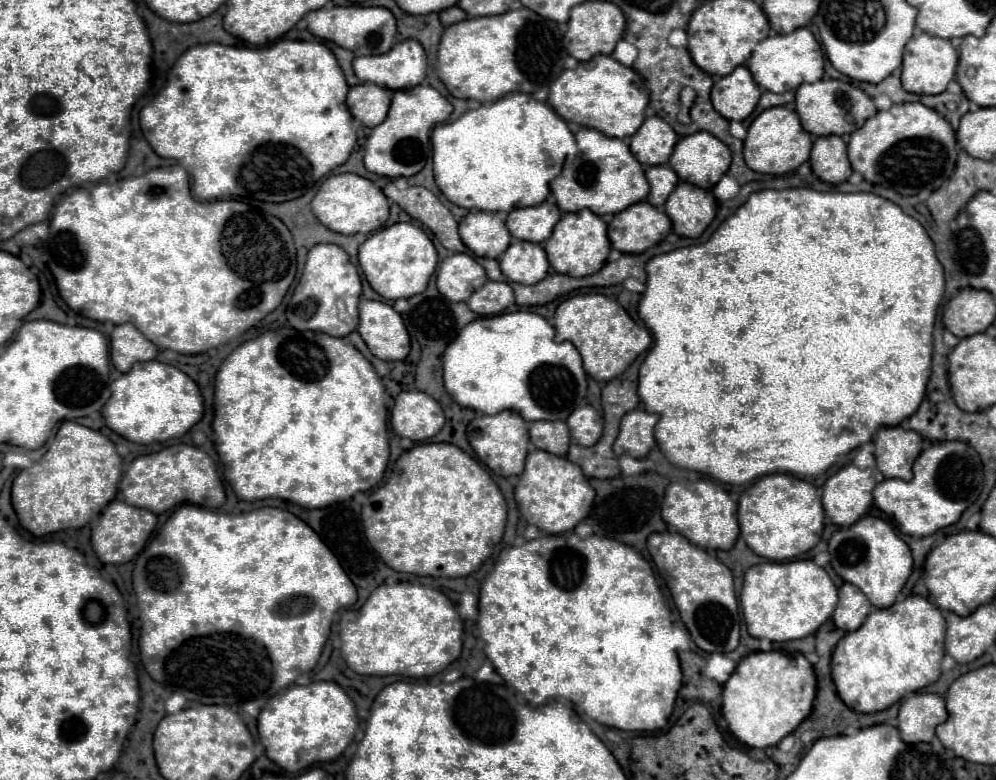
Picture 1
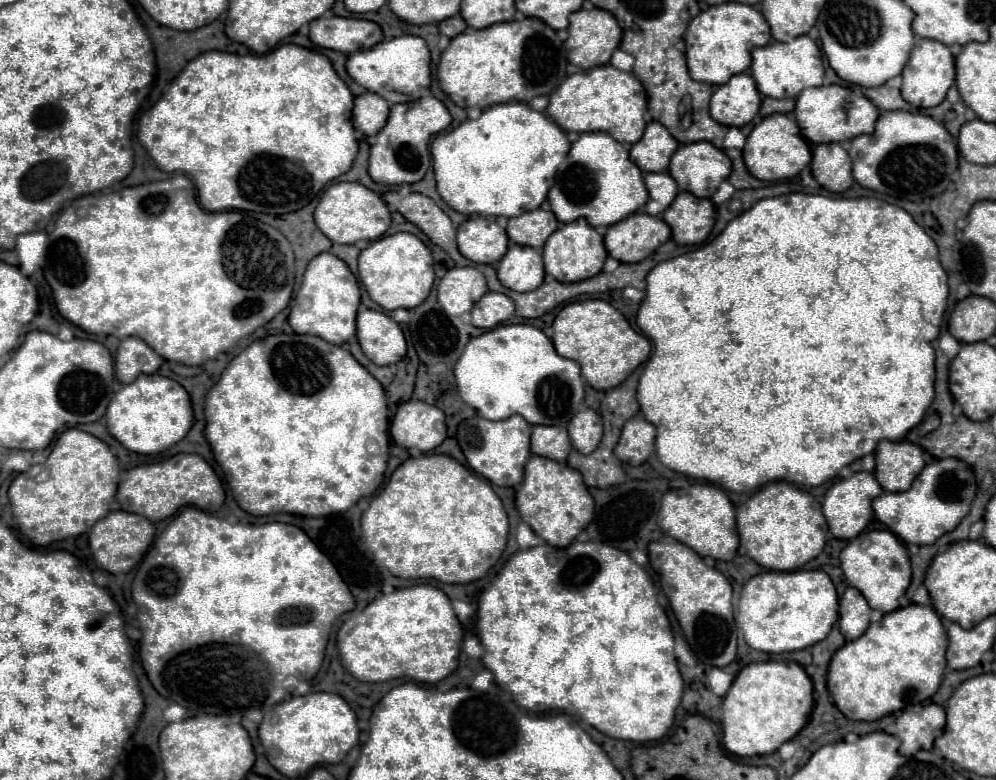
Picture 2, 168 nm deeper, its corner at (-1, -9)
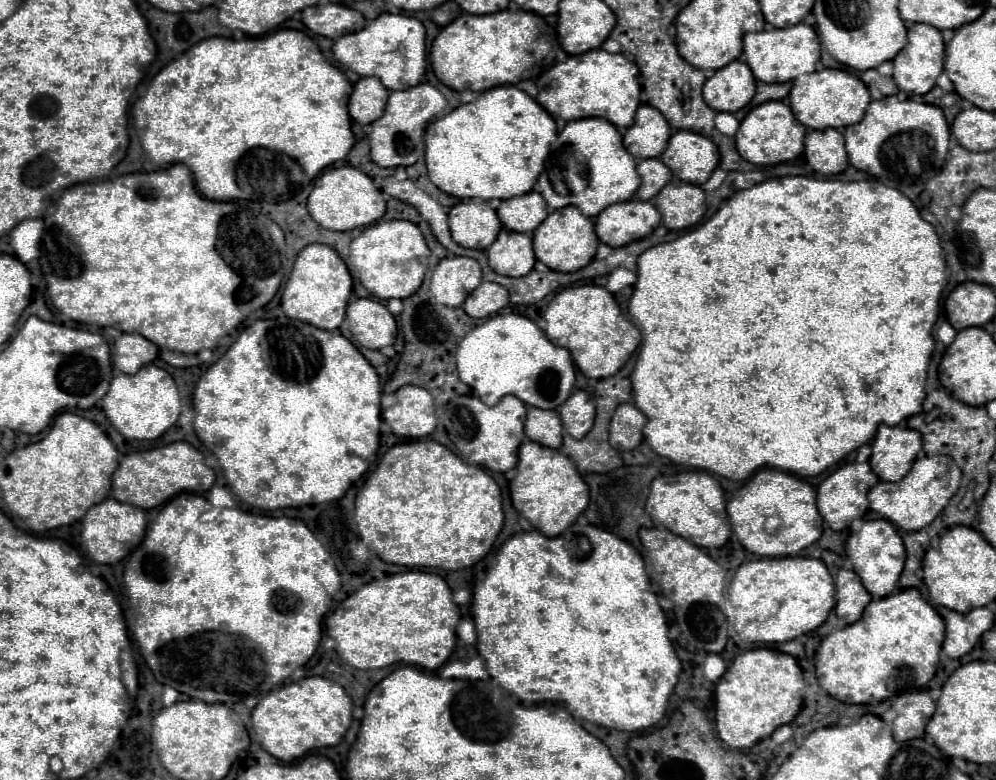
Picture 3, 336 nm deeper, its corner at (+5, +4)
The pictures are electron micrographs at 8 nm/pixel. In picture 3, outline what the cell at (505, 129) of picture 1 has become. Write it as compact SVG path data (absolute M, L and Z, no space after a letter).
M516 85L490 87L472 103L428 123L426 165L430 181L460 199L512 199L532 191L550 143L558 137L554 117Z

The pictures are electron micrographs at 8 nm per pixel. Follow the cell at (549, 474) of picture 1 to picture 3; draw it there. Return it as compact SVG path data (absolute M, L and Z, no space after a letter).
M524 441L520 445L516 477L509 482L509 489L515 509L547 537L562 535L588 507L588 487L574 461L558 449L542 447L534 441Z

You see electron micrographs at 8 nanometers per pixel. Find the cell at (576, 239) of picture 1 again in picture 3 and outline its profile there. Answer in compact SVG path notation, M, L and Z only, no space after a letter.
M568 205L564 209L552 211L548 219L542 223L542 227L538 227L538 231L534 233L536 257L556 271L576 271L588 265L596 257L598 245L600 245L600 239L594 231L594 223L576 205Z

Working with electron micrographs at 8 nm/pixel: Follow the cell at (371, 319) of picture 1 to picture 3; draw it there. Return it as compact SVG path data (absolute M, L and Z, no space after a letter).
M352 299L348 305L348 323L356 341L362 347L386 349L396 337L394 315L378 301L372 299Z

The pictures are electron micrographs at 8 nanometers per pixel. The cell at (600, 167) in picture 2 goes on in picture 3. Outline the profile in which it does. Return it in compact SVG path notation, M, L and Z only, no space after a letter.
M572 119L572 121L568 121L568 125L560 131L560 135L554 143L554 151L562 161L560 167L556 167L556 171L554 169L546 171L548 175L538 177L540 193L544 195L546 203L552 209L576 205L584 215L598 215L606 207L634 197L642 183L642 177L636 171L636 159L622 145L622 137L620 137L618 129L606 119Z

